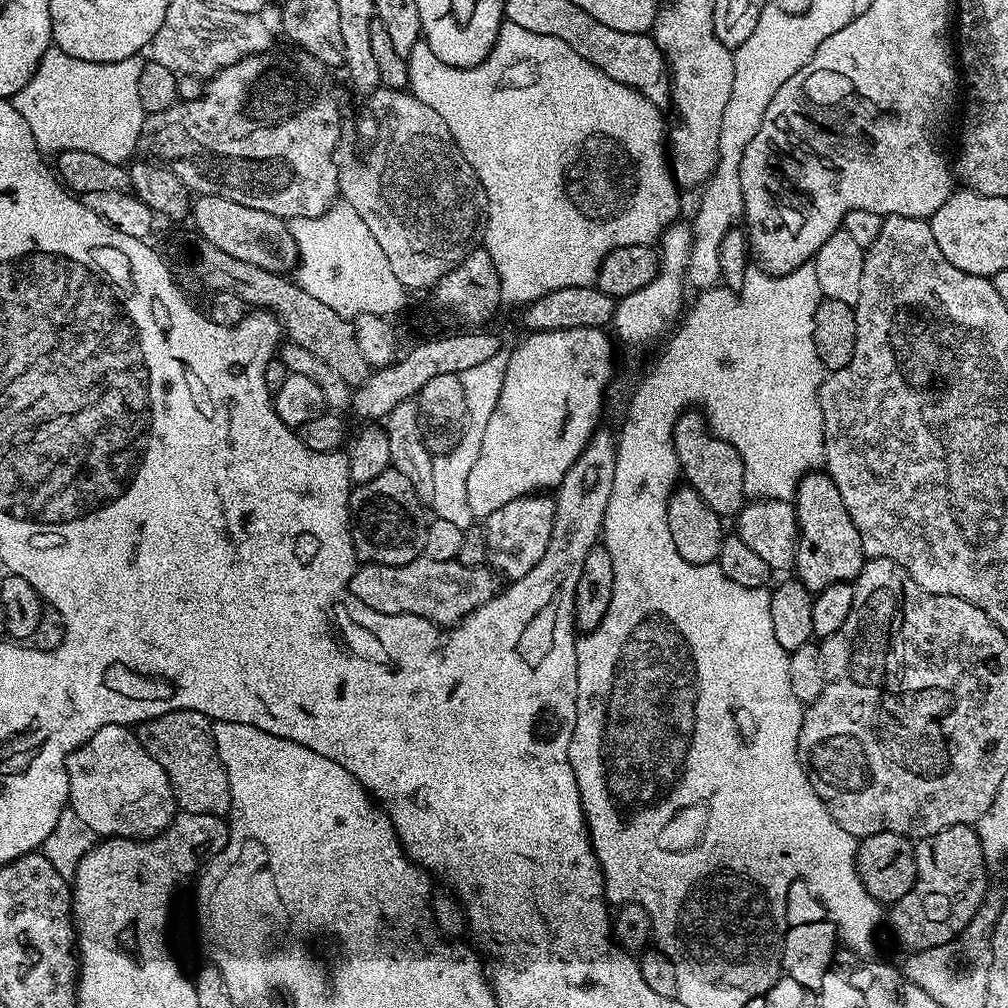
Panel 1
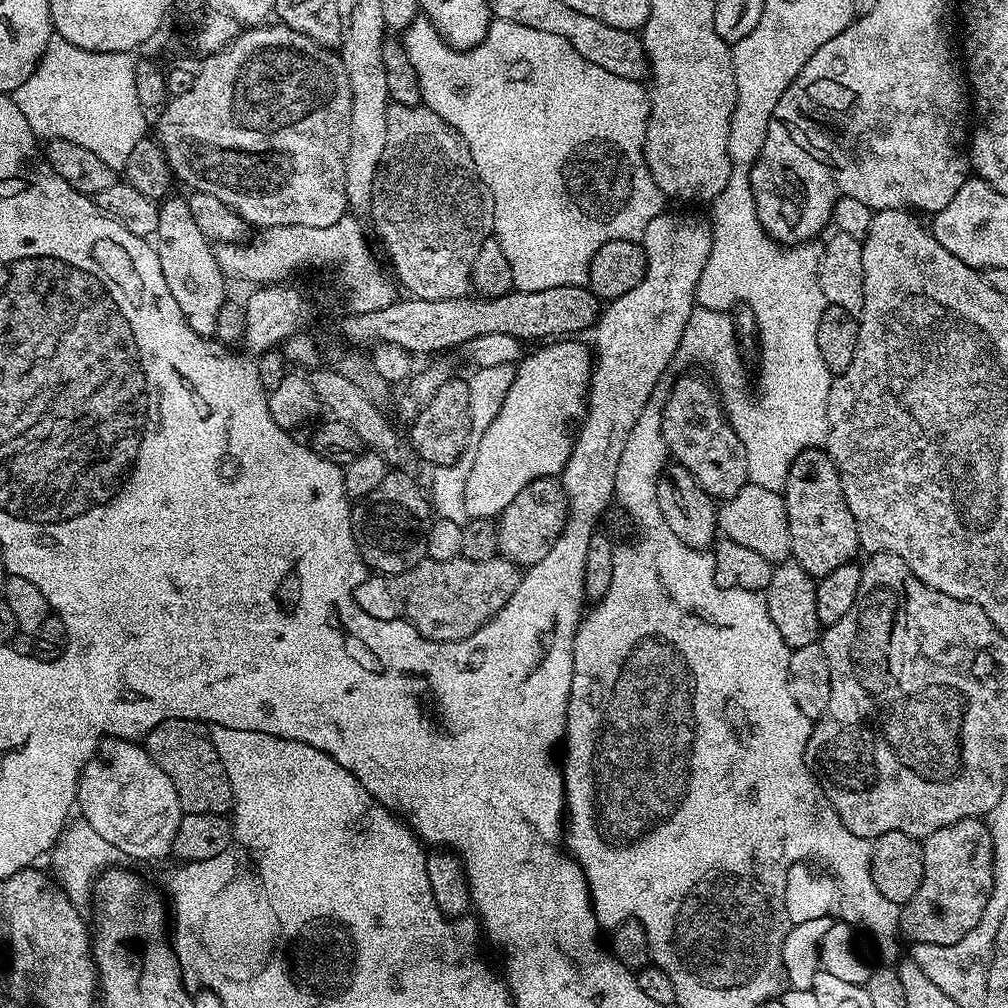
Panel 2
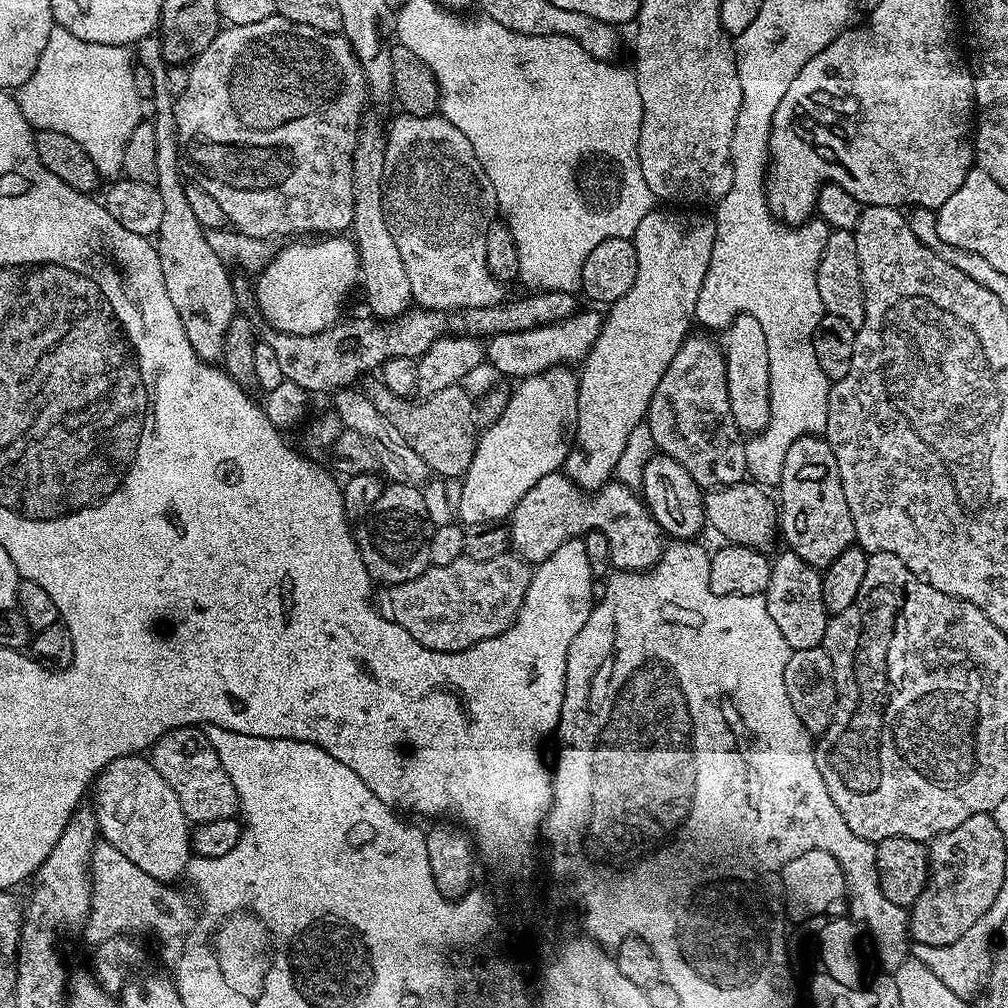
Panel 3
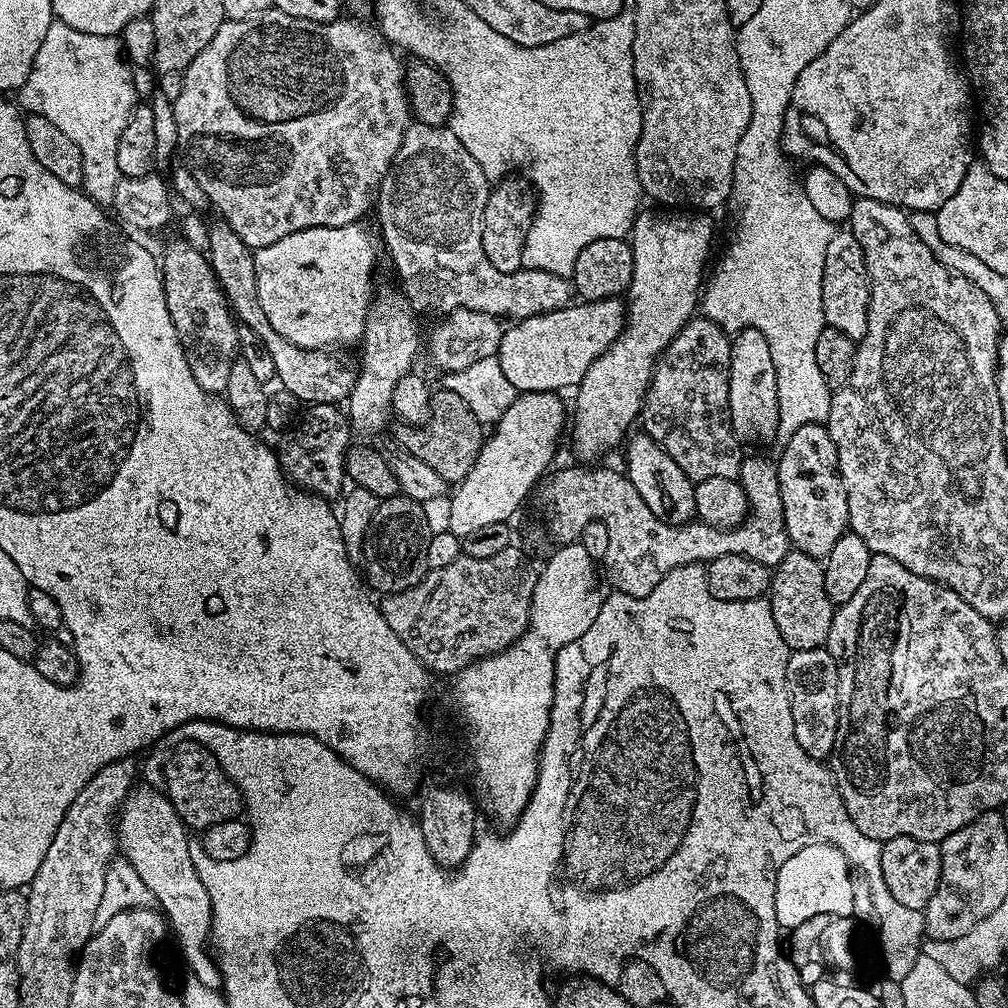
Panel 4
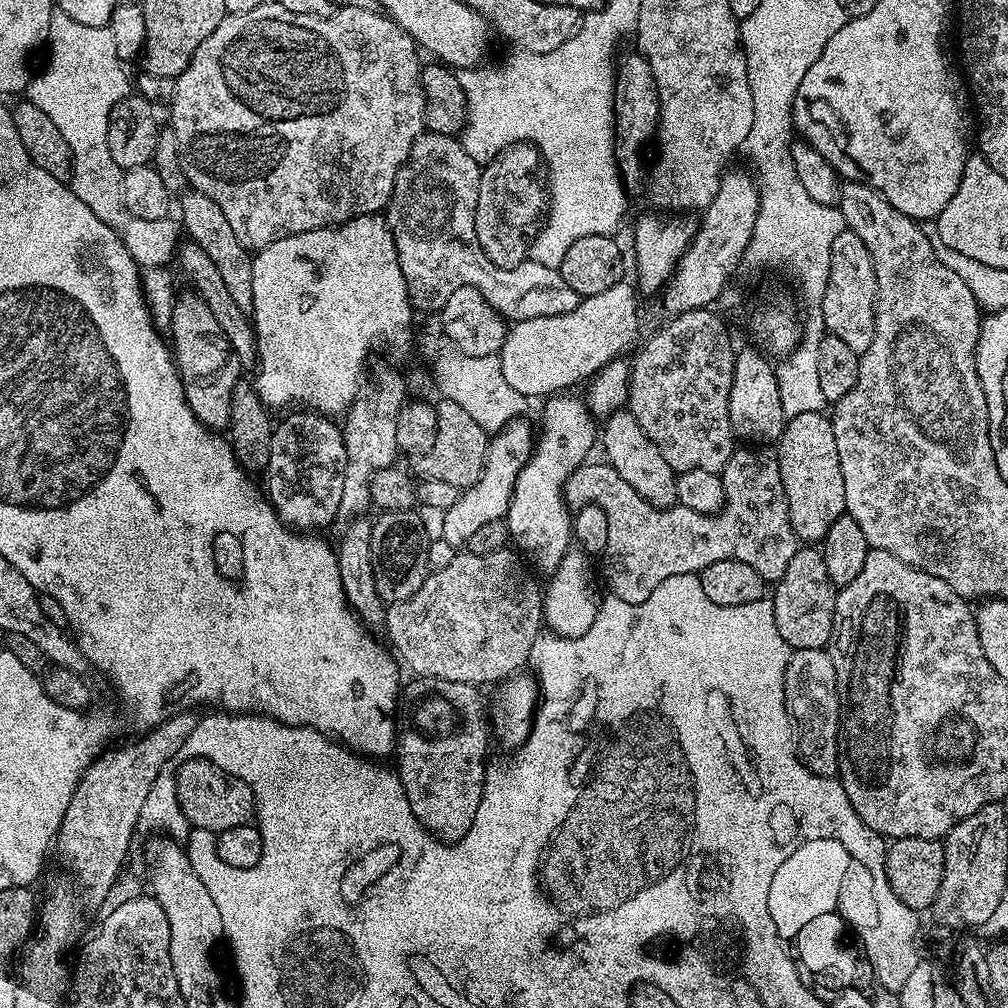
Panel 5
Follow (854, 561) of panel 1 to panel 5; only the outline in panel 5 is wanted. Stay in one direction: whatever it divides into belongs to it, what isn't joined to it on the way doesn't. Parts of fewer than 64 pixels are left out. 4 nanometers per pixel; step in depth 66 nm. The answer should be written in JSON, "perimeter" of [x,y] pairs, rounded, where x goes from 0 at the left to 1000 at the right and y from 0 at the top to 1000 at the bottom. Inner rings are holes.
{"perimeter":[[[801,409],[785,414],[778,422],[772,444],[776,482],[780,486],[784,518],[790,527],[790,535],[794,538],[816,537],[823,522],[827,522],[831,513],[839,508],[839,482],[824,416],[817,409]]]}

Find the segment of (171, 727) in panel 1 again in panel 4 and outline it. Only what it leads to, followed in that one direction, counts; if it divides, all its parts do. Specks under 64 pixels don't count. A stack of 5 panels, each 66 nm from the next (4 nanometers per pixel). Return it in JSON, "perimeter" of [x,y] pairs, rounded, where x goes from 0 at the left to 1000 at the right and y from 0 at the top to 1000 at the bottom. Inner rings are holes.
{"perimeter":[[[177,739],[170,743],[167,755],[163,758],[163,778],[167,795],[179,809],[188,822],[205,823],[221,813],[232,813],[237,811],[236,784],[226,778],[217,763],[213,762],[209,750],[190,739]]]}

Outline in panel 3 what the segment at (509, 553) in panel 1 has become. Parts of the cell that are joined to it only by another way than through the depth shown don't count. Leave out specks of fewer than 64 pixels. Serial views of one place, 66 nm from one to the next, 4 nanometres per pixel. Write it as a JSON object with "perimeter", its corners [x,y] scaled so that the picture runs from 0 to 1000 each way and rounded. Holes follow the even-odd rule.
{"perimeter":[[[559,467],[534,474],[534,478],[518,490],[514,502],[510,502],[503,522],[507,547],[529,562],[546,554],[558,538],[578,533],[581,528],[601,530],[607,560],[620,567],[642,567],[655,557],[661,543],[660,529],[655,527],[642,500],[623,481],[604,478],[583,491]]]}

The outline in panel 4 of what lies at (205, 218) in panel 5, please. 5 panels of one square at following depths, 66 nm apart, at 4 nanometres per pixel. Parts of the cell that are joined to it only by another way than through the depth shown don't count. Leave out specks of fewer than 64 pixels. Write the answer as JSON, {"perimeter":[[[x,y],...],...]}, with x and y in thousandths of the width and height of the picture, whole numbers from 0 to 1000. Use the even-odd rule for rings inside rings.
{"perimeter":[[[210,220],[207,221],[206,226],[205,257],[222,290],[229,312],[245,328],[256,331],[256,335],[264,341],[265,347],[268,347],[268,352],[272,355],[273,376],[276,378],[277,384],[287,388],[303,402],[336,402],[338,399],[344,398],[347,387],[353,378],[353,369],[345,366],[333,354],[336,352],[330,351],[328,348],[292,343],[292,339],[280,335],[280,331],[276,331],[276,327],[272,327],[272,323],[268,323],[268,315],[264,315],[264,311],[260,309],[260,302],[256,300],[254,255],[251,247],[246,246],[244,240],[240,240],[240,236],[236,236],[236,232],[232,232],[232,228],[226,222]]]}

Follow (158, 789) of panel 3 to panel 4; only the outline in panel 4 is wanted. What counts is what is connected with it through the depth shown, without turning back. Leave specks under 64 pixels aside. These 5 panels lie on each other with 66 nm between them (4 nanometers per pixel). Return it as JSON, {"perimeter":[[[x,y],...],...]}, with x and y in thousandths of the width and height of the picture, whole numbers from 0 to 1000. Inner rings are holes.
{"perimeter":[[[139,782],[128,786],[126,794],[123,795],[115,815],[115,832],[118,844],[123,852],[127,853],[130,859],[137,865],[141,874],[145,875],[146,881],[151,885],[158,904],[165,910],[169,918],[169,925],[175,928],[175,937],[183,947],[185,955],[190,959],[190,964],[199,977],[219,975],[218,962],[214,953],[208,947],[207,933],[210,927],[210,900],[208,899],[208,887],[204,879],[196,871],[196,863],[192,863],[190,854],[190,837],[185,820],[179,809],[173,804],[173,800],[167,795],[162,785],[154,786],[151,782]]]}

